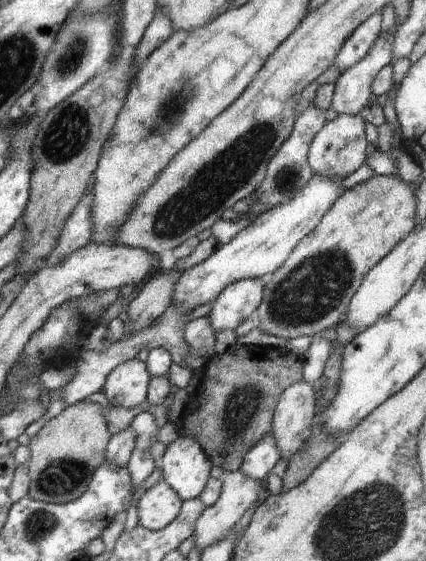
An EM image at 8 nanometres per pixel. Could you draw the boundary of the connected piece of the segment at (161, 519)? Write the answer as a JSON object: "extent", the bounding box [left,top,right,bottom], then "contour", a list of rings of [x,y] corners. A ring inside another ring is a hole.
{"extent":[139,480,183,531],"contour":[[[164,480],[143,494],[139,506],[139,525],[150,531],[160,531],[178,516],[183,501]]]}

